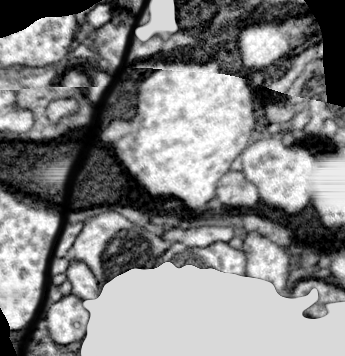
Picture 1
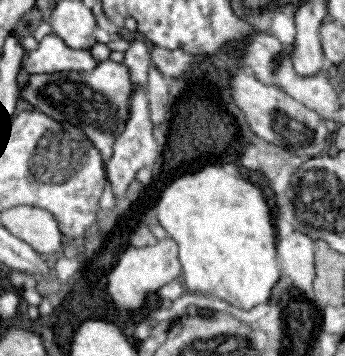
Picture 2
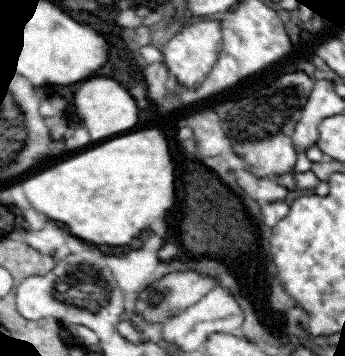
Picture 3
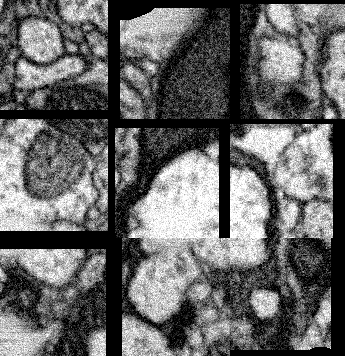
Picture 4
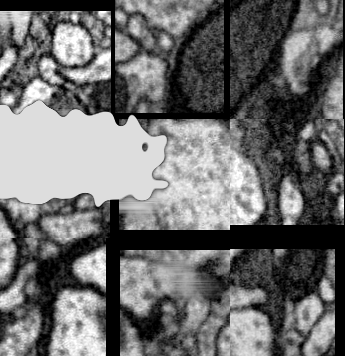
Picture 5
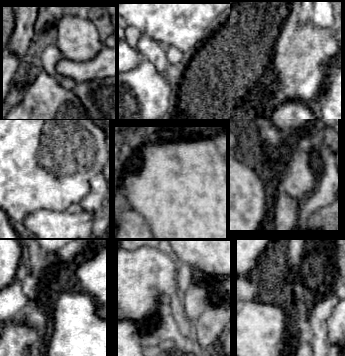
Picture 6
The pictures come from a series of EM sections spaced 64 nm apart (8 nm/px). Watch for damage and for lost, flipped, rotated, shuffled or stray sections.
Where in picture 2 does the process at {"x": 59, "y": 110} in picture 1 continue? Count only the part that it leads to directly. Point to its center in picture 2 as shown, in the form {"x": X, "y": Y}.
{"x": 262, "y": 57}

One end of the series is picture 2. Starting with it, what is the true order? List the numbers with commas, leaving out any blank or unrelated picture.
2, 3, 4, 1, 6, 5

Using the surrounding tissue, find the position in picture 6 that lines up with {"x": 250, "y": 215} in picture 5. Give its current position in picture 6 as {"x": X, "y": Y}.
{"x": 245, "y": 220}

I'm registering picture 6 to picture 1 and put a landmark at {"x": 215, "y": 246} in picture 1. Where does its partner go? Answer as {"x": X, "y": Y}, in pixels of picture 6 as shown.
{"x": 88, "y": 187}

